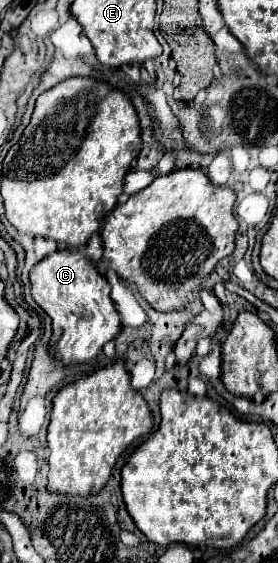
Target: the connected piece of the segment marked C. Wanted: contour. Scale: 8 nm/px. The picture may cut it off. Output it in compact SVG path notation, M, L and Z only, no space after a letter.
M55 250L53 254L45 256L31 268L31 286L33 286L33 300L51 316L53 320L53 336L57 336L57 342L53 346L55 356L63 364L73 364L73 362L89 362L93 360L105 342L113 340L119 330L121 330L121 320L119 312L115 310L115 304L111 300L111 286L107 278L97 270L97 266L87 260L79 250Z

